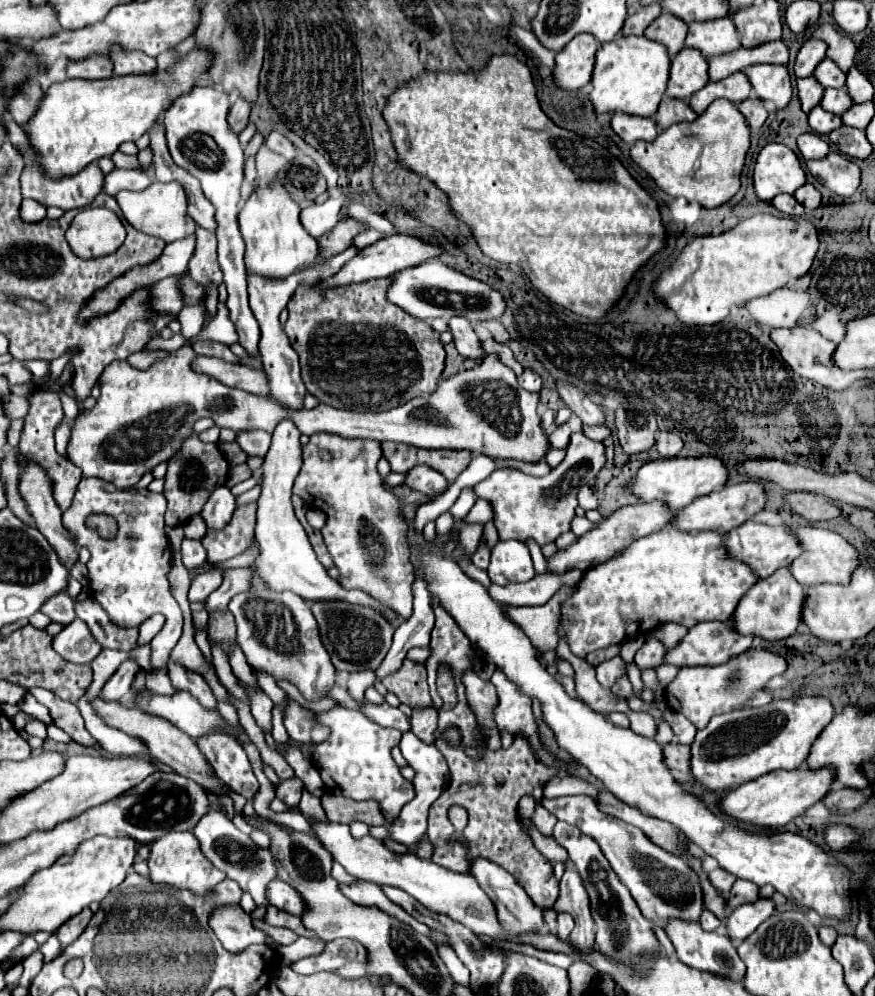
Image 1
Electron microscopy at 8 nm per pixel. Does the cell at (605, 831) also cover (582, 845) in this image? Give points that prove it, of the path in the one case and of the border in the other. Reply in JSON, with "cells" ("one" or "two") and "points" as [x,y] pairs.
{"cells":"two","points":[[559,820],[575,825],[582,833],[589,835],[596,841],[604,857],[612,866],[614,873],[629,889],[634,901],[638,905]]}

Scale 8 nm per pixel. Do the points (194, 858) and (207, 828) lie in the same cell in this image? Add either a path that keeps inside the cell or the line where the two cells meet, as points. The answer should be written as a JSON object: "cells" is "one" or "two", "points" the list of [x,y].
{"cells":"two","points":[[193,832],[196,839],[200,842],[202,853],[214,864],[214,867],[224,872],[227,878]]}

